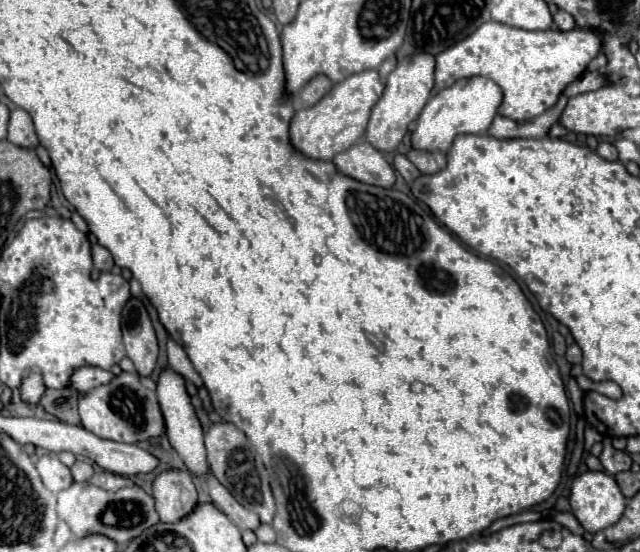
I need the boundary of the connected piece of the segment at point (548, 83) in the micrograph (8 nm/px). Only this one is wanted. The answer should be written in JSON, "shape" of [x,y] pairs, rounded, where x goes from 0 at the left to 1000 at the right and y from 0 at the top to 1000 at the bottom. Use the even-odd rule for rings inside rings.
{"shape":[[[758,40],[736,65],[683,98],[677,170],[720,141],[758,138],[783,156],[789,178],[780,207],[808,221],[830,217],[867,192],[877,167],[898,149],[920,112],[939,94],[942,65],[936,54],[814,54],[783,40]]]}

